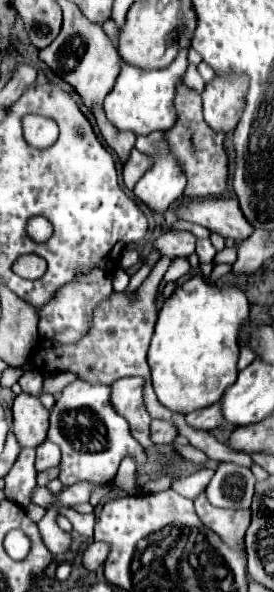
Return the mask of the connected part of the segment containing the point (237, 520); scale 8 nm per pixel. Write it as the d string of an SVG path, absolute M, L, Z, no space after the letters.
M205 492L195 498L195 510L197 510L201 522L207 528L211 528L215 534L219 534L223 542L229 542L229 546L243 548L243 536L251 522L251 510L215 508L207 502Z

